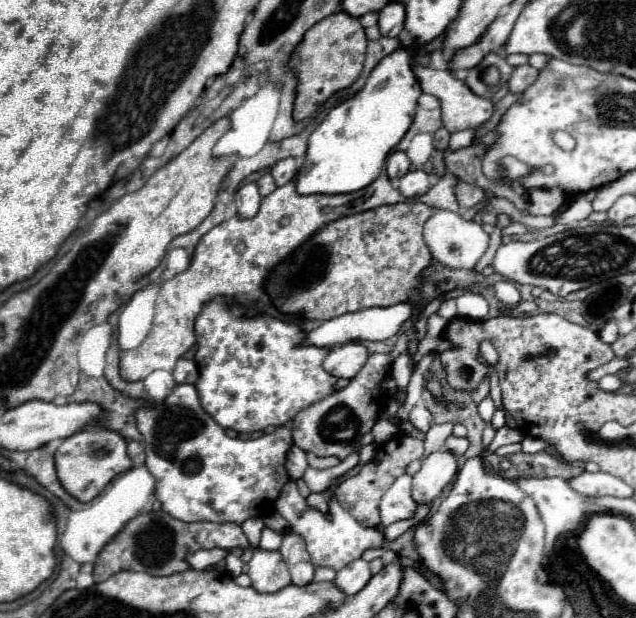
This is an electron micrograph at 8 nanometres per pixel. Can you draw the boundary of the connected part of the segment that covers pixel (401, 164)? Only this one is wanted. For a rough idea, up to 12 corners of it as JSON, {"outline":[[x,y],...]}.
{"outline":[[392,152],[386,160],[390,180],[410,170],[406,152]]}

